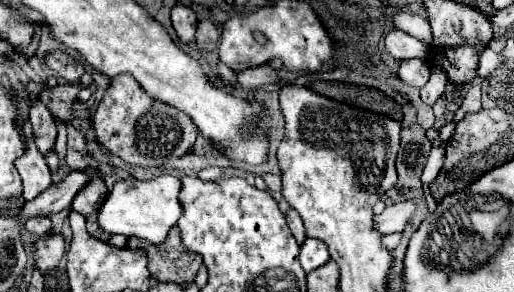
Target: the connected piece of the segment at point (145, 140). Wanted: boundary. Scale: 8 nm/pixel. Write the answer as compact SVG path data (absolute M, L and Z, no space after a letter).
M129 74L115 76L91 118L95 140L121 160L137 166L165 166L165 158L179 158L187 154L197 140L197 126L193 120L161 102L147 96L147 92Z

